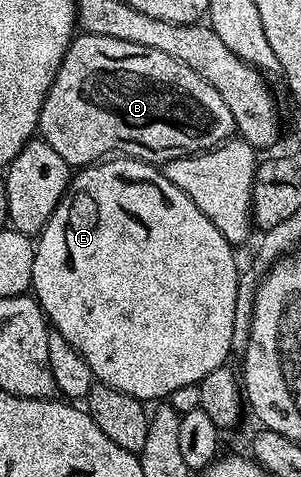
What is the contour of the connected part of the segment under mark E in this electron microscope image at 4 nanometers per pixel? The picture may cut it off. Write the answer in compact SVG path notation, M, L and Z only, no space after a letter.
M111 157L106 161L100 161L90 164L82 169L74 172L73 178L67 185L67 194L64 195L61 202L57 205L57 209L53 209L53 213L49 217L49 221L43 227L43 232L37 236L35 243L35 256L33 257L33 281L31 282L31 291L33 298L39 302L39 307L47 317L47 322L54 330L61 333L61 337L65 337L65 341L69 341L69 345L73 345L73 349L77 349L77 353L81 353L81 357L85 357L85 365L89 365L92 376L102 386L112 387L121 393L129 393L134 399L144 401L166 400L173 393L173 389L181 389L181 385L193 385L199 383L209 373L213 373L213 369L224 366L228 362L227 355L232 354L230 341L233 338L233 313L236 308L237 285L240 277L241 267L235 264L235 255L233 252L233 244L225 241L225 237L221 233L221 229L217 229L217 225L213 225L213 221L209 221L209 217L205 217L205 213L201 213L201 209L197 209L197 205L193 205L193 201L189 201L189 197L185 197L185 193L181 193L181 189L177 189L177 185L173 185L173 181L169 181L169 177L163 175L162 170L154 163L146 163L140 159L129 159L126 157Z

